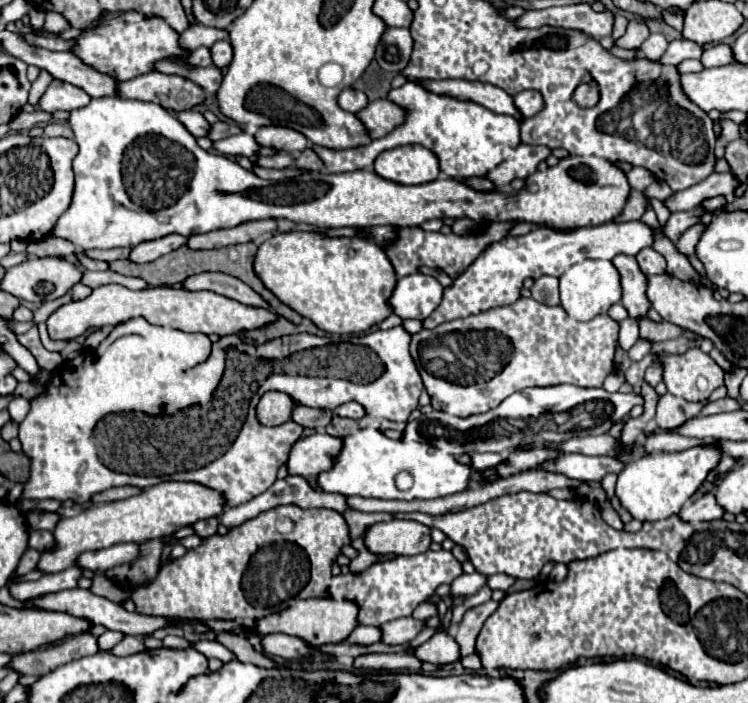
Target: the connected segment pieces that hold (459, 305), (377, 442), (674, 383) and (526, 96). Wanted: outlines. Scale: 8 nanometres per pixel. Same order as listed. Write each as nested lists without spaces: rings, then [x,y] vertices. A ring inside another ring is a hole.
[[[632,220],[632,222],[608,222],[608,224],[600,224],[594,228],[578,228],[578,230],[570,230],[570,232],[560,232],[560,230],[552,230],[552,228],[532,228],[526,236],[506,236],[500,242],[492,242],[462,274],[458,274],[452,280],[452,286],[448,286],[442,294],[442,302],[440,306],[422,322],[424,328],[432,330],[444,322],[456,320],[456,318],[464,318],[470,314],[480,314],[486,312],[490,308],[500,308],[500,306],[508,306],[514,304],[520,298],[522,286],[526,278],[540,278],[540,276],[562,276],[574,262],[578,252],[582,252],[582,248],[586,248],[586,256],[588,258],[604,258],[604,260],[612,260],[618,254],[628,254],[628,256],[636,256],[642,248],[652,246],[654,244],[654,228],[650,228],[648,224],[640,222],[640,220]]]
[[[362,428],[354,434],[342,438],[342,450],[334,458],[332,468],[316,476],[318,488],[324,492],[336,492],[342,496],[362,496],[362,498],[380,498],[380,500],[434,500],[450,494],[458,494],[470,488],[472,470],[470,466],[458,462],[454,456],[440,452],[432,444],[424,442],[406,442],[392,440],[380,430]],[[400,470],[410,470],[414,486],[406,492],[396,490],[394,476]]]
[[[698,348],[682,356],[660,356],[664,362],[664,384],[672,396],[688,402],[706,402],[706,398],[724,384],[724,372]]]
[[[524,90],[520,94],[514,96],[514,106],[518,108],[518,112],[522,114],[522,118],[530,118],[534,114],[538,114],[544,106],[540,92],[536,90]]]

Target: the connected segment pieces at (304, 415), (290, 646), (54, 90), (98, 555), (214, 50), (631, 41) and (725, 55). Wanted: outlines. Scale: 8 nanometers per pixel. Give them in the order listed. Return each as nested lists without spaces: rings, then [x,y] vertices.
[[[296,406],[294,412],[292,412],[292,420],[298,422],[300,426],[304,426],[304,428],[324,432],[324,428],[332,420],[332,412],[330,410],[314,410],[314,408],[306,408],[306,406]]]
[[[268,634],[262,638],[262,648],[270,656],[280,656],[284,660],[296,660],[302,656],[308,656],[310,652],[316,652],[306,646],[304,640],[296,636],[284,636],[284,634]]]
[[[54,80],[42,94],[42,98],[38,102],[38,110],[52,112],[52,114],[58,110],[72,112],[72,110],[88,104],[88,100],[90,100],[90,96],[86,92],[80,92],[80,88],[76,88],[72,84],[64,84],[62,80]]]
[[[128,542],[128,544],[114,544],[112,548],[104,548],[104,550],[96,550],[96,552],[84,552],[84,556],[80,556],[80,560],[76,562],[78,566],[86,568],[86,570],[108,570],[114,566],[122,566],[128,562],[138,560],[142,554],[140,544],[136,542]]]
[[[220,40],[220,42],[216,42],[216,44],[210,48],[210,54],[212,54],[214,66],[222,70],[222,68],[226,68],[226,66],[230,64],[230,60],[232,60],[232,46],[230,46],[228,42]]]
[[[630,20],[628,22],[628,30],[626,30],[626,34],[622,36],[622,38],[618,38],[614,44],[616,46],[620,46],[620,48],[626,48],[626,50],[632,50],[632,48],[640,48],[642,46],[642,42],[646,40],[650,36],[650,32],[648,32],[648,28],[646,28],[646,24],[640,20]]]
[[[716,44],[704,50],[702,58],[700,58],[704,68],[714,68],[714,66],[726,66],[732,62],[732,50],[726,44]]]

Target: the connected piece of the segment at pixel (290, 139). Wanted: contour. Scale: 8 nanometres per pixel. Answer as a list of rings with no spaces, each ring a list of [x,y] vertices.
[[[264,126],[254,134],[256,142],[266,148],[282,150],[282,152],[302,152],[308,146],[308,140],[304,134],[284,128],[284,126]]]

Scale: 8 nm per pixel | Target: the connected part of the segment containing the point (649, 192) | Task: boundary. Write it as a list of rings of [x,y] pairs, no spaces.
[[[655,180],[645,190],[644,193],[648,198],[655,198],[660,201],[664,201],[669,196],[671,196],[674,192],[671,190],[671,188],[665,182],[660,182],[659,180]]]

